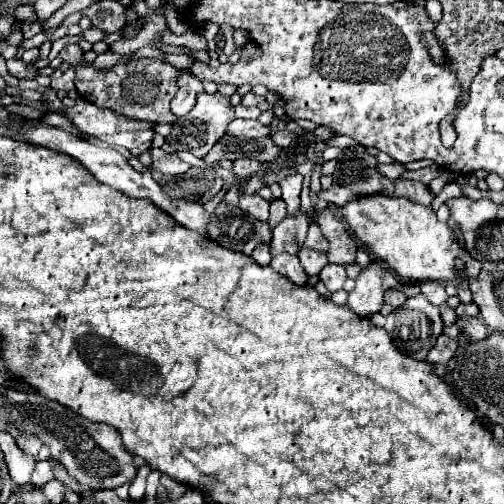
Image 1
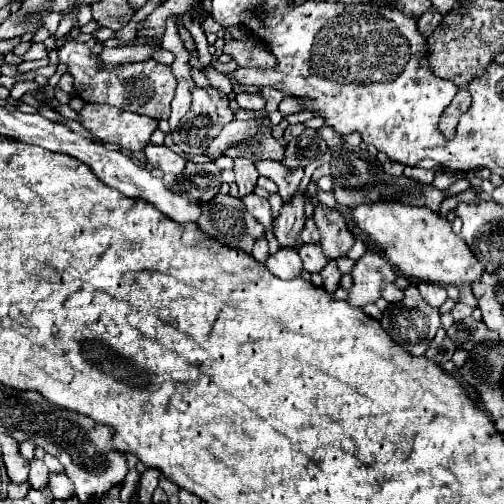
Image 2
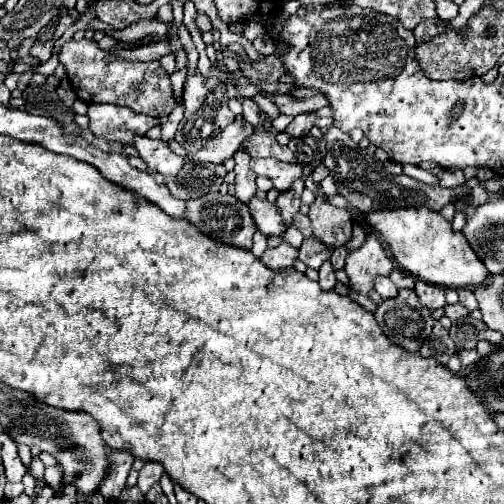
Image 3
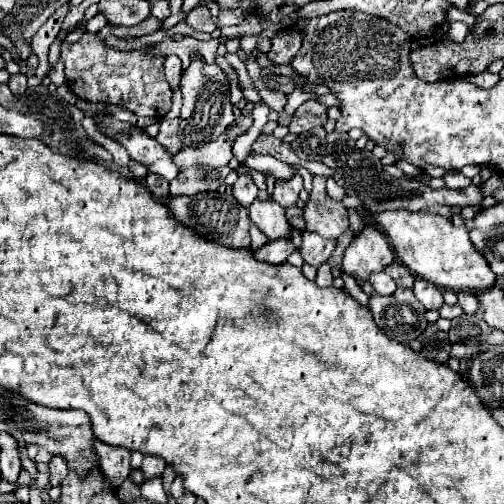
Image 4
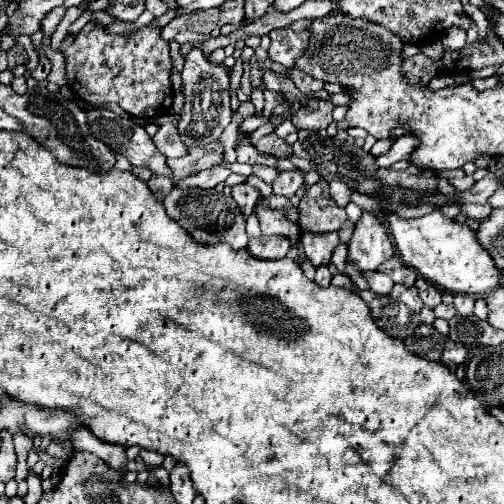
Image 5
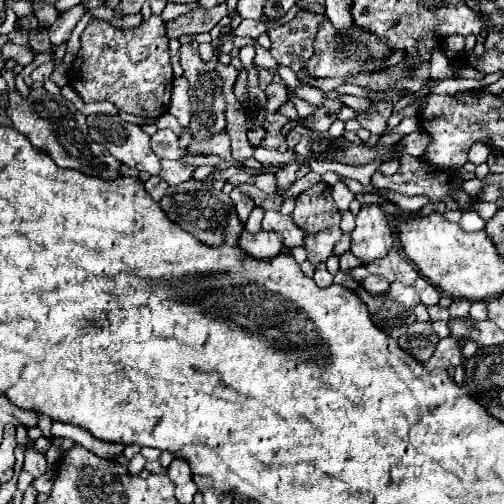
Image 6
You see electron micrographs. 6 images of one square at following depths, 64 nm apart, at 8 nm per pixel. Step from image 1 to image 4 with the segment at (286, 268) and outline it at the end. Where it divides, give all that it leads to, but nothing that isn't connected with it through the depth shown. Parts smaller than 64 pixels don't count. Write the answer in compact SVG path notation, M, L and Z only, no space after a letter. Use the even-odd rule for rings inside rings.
M280 238L280 240L272 240L266 246L262 246L260 250L256 250L256 258L262 262L270 262L270 264L282 264L286 262L286 258L294 252L294 244L288 238Z

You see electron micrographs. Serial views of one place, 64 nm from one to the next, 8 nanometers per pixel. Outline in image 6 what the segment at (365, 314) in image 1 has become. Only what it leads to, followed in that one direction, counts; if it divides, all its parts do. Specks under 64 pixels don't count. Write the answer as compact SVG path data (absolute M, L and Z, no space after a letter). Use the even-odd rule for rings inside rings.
M362 206L356 216L356 228L352 232L352 248L350 252L362 260L362 264L370 264L374 260L384 258L394 246L394 234L390 216L382 210L382 206Z

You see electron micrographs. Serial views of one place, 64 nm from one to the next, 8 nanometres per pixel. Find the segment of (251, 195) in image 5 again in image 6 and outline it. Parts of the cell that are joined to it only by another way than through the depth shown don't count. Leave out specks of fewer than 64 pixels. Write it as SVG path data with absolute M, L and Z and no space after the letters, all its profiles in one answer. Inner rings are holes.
M234 188L234 190L230 192L230 198L232 198L232 202L236 204L236 212L238 212L240 220L246 222L248 216L250 216L250 212L252 212L252 208L254 208L254 200L252 200L252 196L240 192L240 188Z

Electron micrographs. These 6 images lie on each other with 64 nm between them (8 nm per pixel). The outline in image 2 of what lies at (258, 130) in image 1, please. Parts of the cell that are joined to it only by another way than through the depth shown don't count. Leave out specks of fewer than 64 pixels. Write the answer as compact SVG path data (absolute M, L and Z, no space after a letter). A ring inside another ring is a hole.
M232 120L230 124L224 126L224 130L212 140L210 148L206 150L208 156L218 158L222 156L232 144L242 142L246 138L254 138L258 134L258 122L256 120Z

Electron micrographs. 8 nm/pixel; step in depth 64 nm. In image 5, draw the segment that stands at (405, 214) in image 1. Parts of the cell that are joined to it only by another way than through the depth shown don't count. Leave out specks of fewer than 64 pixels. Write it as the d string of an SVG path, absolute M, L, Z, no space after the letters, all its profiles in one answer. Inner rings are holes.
M384 210L386 222L390 226L390 234L394 236L396 250L402 258L402 262L414 270L424 280L430 280L440 290L446 290L450 294L470 294L470 296L484 296L490 290L496 288L496 284L502 278L502 272L494 268L492 258L474 238L474 232L468 228L468 224L460 224L456 220L446 218L442 212L432 212L422 218L400 218L392 210Z

